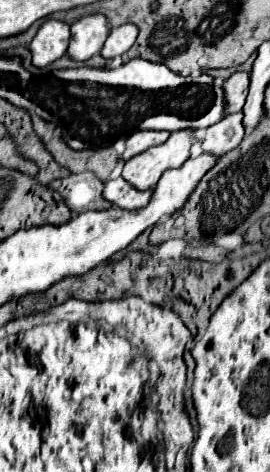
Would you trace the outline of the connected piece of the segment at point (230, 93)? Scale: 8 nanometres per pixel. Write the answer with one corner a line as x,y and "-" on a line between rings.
234,73
232,77
228,77
228,81
222,83
224,103
228,103
228,113
226,115
242,111
242,105
244,105
246,95
248,95
248,83
250,83
248,73

